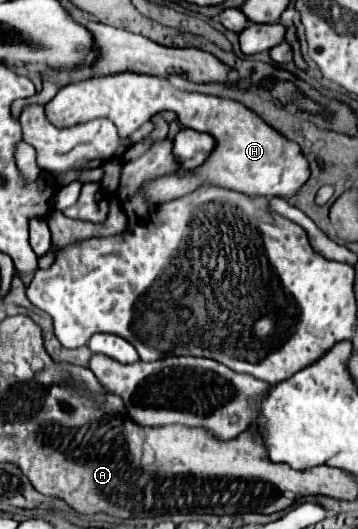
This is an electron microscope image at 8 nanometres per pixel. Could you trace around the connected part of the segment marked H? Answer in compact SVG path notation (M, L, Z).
M112 73L112 75L102 75L102 77L90 77L84 81L68 83L64 85L52 101L46 103L46 115L48 119L58 125L58 127L68 127L70 123L80 123L80 117L92 117L92 115L156 115L160 111L174 111L178 113L178 121L182 127L190 127L194 131L206 131L216 139L216 147L210 153L210 157L194 171L188 173L170 173L162 175L156 179L150 179L142 183L142 195L148 203L168 203L172 199L178 199L186 193L192 193L198 187L204 185L214 185L214 187L224 187L232 191L240 191L246 195L262 195L262 197L292 197L310 177L308 161L300 153L300 147L288 139L284 139L280 133L276 133L270 125L266 125L256 113L246 109L242 103L232 101L232 99L220 99L214 95L204 95L198 91L180 91L170 85L168 79L160 79L154 75L144 75L144 73Z

